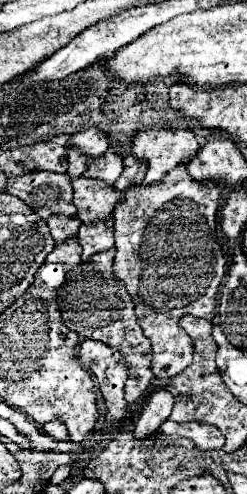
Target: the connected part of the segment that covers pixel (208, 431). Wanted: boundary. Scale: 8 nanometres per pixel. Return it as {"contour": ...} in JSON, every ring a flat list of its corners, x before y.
{"contour":[[166,421,160,429,162,433,176,433,194,441,196,449,200,451,224,451,224,435,220,429,204,423,172,423]]}

